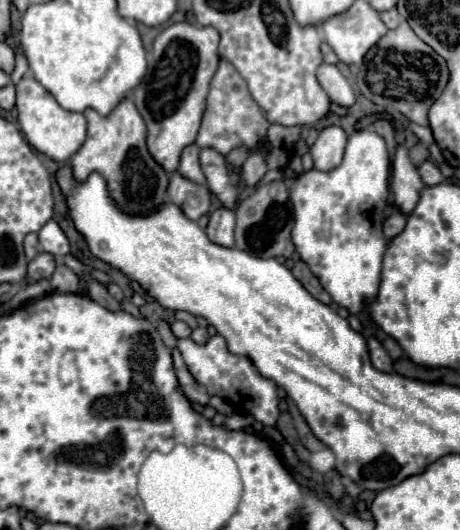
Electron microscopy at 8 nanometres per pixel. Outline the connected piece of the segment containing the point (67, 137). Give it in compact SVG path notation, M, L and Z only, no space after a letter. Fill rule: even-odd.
M22 77L20 83L16 85L16 109L18 109L18 123L20 129L26 137L26 141L38 149L40 153L44 153L46 157L58 161L58 163L66 163L84 143L86 139L86 119L82 113L74 113L74 111L66 111L58 105L58 101L54 99L54 95L50 91L46 91L36 79L30 77Z

